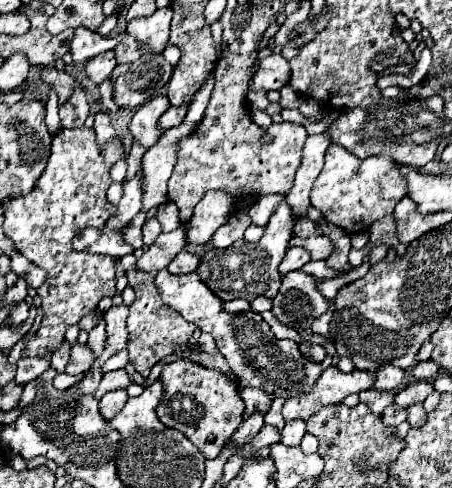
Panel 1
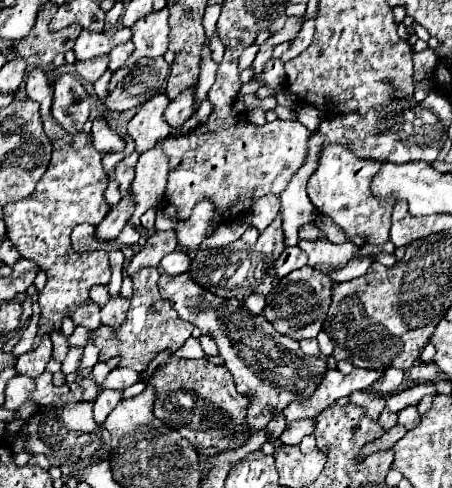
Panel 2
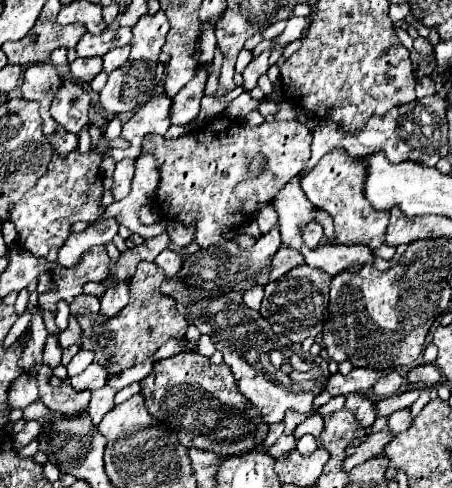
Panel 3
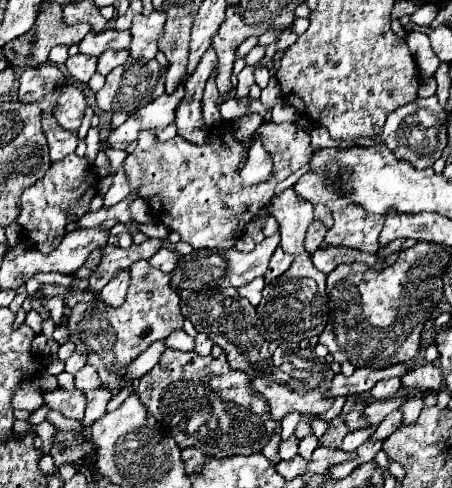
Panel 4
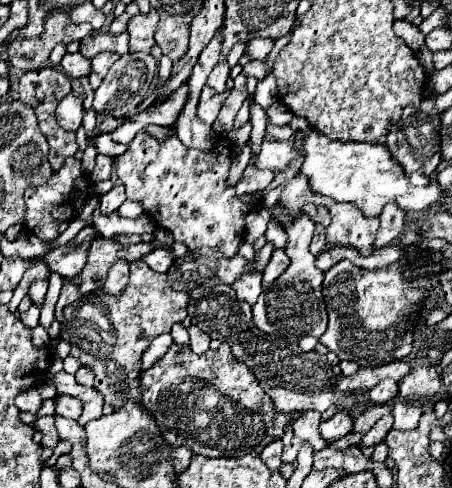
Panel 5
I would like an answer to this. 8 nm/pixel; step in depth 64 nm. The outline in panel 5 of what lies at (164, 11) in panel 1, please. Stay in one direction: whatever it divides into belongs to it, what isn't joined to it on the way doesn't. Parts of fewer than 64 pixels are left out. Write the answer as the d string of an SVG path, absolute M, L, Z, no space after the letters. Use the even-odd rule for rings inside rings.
M150 10L150 14L138 14L128 24L130 34L130 52L150 52L154 42L154 32L158 24L158 12Z

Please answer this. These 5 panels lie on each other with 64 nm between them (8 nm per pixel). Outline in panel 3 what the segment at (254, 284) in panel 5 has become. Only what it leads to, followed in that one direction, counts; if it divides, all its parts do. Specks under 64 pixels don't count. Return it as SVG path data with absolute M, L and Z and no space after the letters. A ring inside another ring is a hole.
M256 286L256 288L252 288L252 290L248 290L248 292L244 292L243 294L244 304L248 308L256 311L260 310L263 298L264 288L262 286Z

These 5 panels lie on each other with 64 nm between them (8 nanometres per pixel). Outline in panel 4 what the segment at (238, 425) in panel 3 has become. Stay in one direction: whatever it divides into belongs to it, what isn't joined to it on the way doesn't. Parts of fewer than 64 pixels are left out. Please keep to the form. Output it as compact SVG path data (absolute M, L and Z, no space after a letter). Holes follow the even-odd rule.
M166 350L158 364L138 380L136 394L180 448L196 446L212 458L262 452L272 434L280 430L280 422L270 418L268 404L252 394L248 376L232 370L224 354L214 360L196 352Z

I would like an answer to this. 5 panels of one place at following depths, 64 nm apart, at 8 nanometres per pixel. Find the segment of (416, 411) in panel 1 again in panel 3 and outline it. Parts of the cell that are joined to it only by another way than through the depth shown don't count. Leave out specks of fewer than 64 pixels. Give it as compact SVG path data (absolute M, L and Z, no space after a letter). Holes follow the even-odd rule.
M406 408L406 410L398 410L398 412L394 412L388 420L390 420L390 422L388 422L388 428L390 428L392 432L404 432L406 428L412 426L414 416L410 414L410 408Z

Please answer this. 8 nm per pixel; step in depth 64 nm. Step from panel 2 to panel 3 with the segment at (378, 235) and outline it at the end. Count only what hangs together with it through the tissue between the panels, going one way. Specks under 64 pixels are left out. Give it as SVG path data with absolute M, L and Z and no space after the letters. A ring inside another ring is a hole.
M334 148L320 158L320 162L302 178L302 190L306 198L316 206L326 210L334 220L336 242L338 244L364 244L376 250L384 244L384 232L390 220L390 212L376 212L364 196L366 164L348 156L346 150Z

